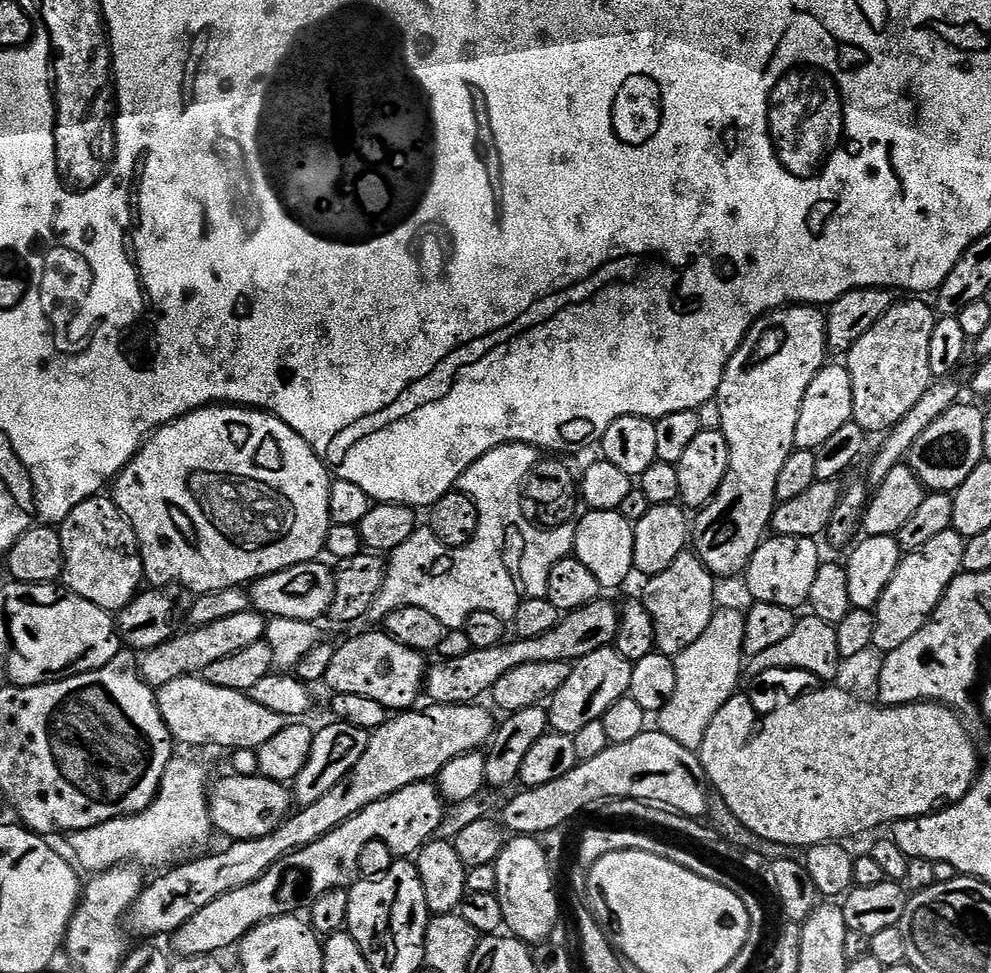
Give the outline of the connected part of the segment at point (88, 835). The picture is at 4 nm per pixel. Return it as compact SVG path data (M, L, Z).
M180 754L173 755L162 774L160 792L154 802L150 802L148 809L133 816L120 816L116 820L102 822L90 830L71 833L67 837L67 851L71 859L85 873L88 871L88 874L131 864L144 870L163 869L171 865L172 856L194 847L195 844L204 844L214 836L208 809L210 784L207 780L208 772L198 761L187 760Z

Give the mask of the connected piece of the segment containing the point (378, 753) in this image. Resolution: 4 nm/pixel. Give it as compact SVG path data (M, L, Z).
M432 704L428 708L422 707L397 711L389 715L382 726L371 729L366 754L358 758L354 770L350 770L350 774L346 774L346 778L342 778L334 790L326 790L318 802L305 804L293 811L273 832L266 834L266 838L233 840L227 845L229 848L213 856L200 856L197 860L169 867L160 874L165 876L158 877L153 884L151 881L132 903L132 910L126 917L127 927L141 932L144 938L156 938L152 936L160 936L163 932L175 934L187 920L198 914L198 910L202 910L202 906L210 906L210 902L230 890L258 882L258 878L262 878L262 874L266 874L274 862L330 834L330 830L366 810L366 806L411 784L431 781L440 773L442 766L446 766L446 762L467 752L483 749L494 735L491 714L476 704Z

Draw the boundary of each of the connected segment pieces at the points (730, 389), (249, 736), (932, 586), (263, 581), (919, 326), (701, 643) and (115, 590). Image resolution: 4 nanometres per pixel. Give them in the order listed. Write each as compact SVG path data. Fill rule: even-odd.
M785 306L755 320L738 350L730 358L715 398L720 411L719 431L723 432L730 446L730 466L712 501L699 509L697 516L700 517L697 520L695 517L690 532L697 558L711 570L713 576L741 575L765 539L778 503L778 474L786 458L790 458L796 448L794 430L798 426L798 410L802 406L802 398L806 398L810 382L814 382L816 375L826 367L829 359L827 356L830 356L830 349L825 313L816 306Z
M183 676L162 686L156 692L156 701L168 732L177 745L213 744L216 748L228 748L227 750L258 750L288 723L285 716L260 706L246 692L214 686L200 676Z
M949 530L937 534L932 541L926 542L926 546L907 553L901 559L898 570L894 570L894 578L890 578L874 609L872 648L875 651L887 654L898 650L902 642L914 638L914 634L918 634L918 630L922 630L922 626L931 620L932 612L942 602L950 582L954 582L963 569L965 543L965 537L959 536L955 530Z
M319 559L311 560L310 562L302 562L298 566L290 566L286 570L278 570L271 572L269 576L261 576L259 580L252 581L250 585L250 604L257 612L261 612L265 618L290 618L291 620L311 620L313 622L319 621L319 616L322 618L328 616L328 608L334 602L334 578L336 577L335 571L331 567L327 568L326 565L320 564Z
M904 298L904 301L893 303L892 308L854 346L846 353L846 367L850 374L852 393L854 394L854 406L852 407L852 419L861 427L865 434L872 432L887 433L910 410L914 410L918 398L926 394L928 385L933 383L934 377L930 370L930 338L934 334L938 316L931 303L923 304L920 298Z
M718 610L702 638L675 657L678 686L674 686L674 698L658 713L658 730L666 738L674 738L678 746L700 749L710 722L714 722L714 714L726 706L731 696L737 695L744 659L744 613Z
M107 495L92 496L86 502L74 506L70 514L58 526L62 538L62 554L64 555L63 587L69 592L86 598L86 602L94 602L102 610L119 614L141 591L144 579L144 563L140 557L140 546L136 543L136 535L131 524L124 515L115 500Z

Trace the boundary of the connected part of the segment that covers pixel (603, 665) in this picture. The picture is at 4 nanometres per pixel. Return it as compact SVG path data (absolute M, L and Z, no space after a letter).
M612 646L598 648L592 654L586 654L581 660L575 661L570 678L566 678L566 682L562 682L560 689L547 701L549 729L572 737L589 722L603 720L606 710L610 710L614 702L628 695L632 666L633 663Z

